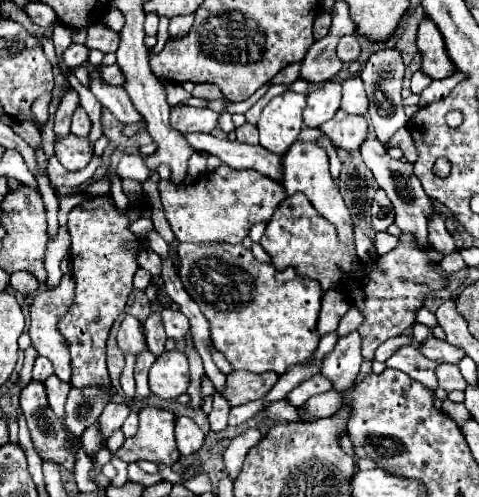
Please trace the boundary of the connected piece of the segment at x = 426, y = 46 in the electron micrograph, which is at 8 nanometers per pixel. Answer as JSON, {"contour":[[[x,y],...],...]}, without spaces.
{"contour":[[[426,16],[416,34],[416,48],[422,56],[422,72],[432,80],[442,80],[452,74],[452,62],[444,50],[444,40],[436,24]]]}

